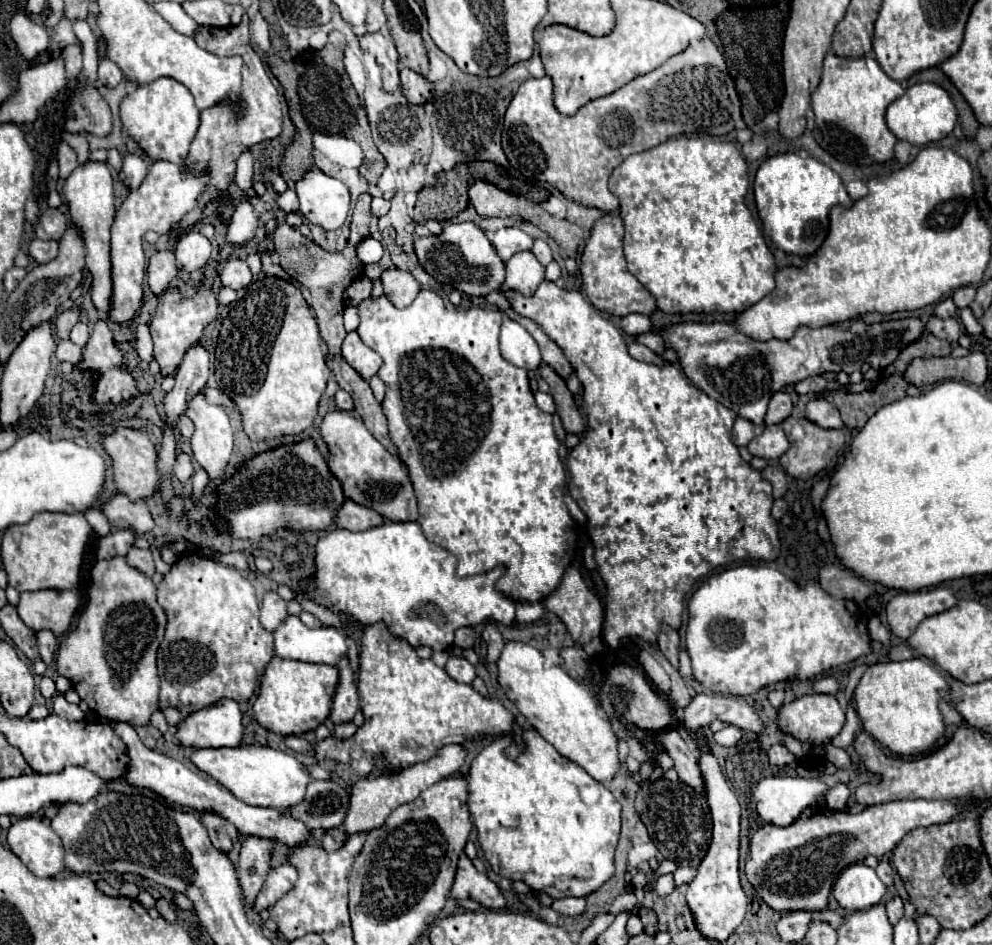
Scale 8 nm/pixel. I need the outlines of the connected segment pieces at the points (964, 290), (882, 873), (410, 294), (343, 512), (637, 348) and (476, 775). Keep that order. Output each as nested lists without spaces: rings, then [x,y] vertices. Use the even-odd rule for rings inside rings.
[[[972,285],[956,289],[956,291],[954,291],[954,295],[952,295],[952,299],[954,299],[954,303],[956,303],[956,307],[958,307],[958,309],[968,307],[968,305],[974,301],[974,297],[976,297],[976,287],[972,287]]]
[[[880,861],[880,863],[878,863],[876,875],[878,875],[880,881],[882,881],[884,885],[888,885],[888,887],[894,883],[894,877],[892,877],[892,875],[894,875],[894,869],[892,869],[892,865],[890,865],[888,861]]]
[[[396,267],[386,269],[380,279],[382,279],[382,285],[384,285],[384,295],[396,307],[408,307],[420,291],[418,281],[408,271],[400,271]]]
[[[346,499],[336,517],[334,517],[334,523],[342,529],[348,529],[348,531],[366,531],[368,527],[376,527],[376,525],[382,525],[382,517],[372,511],[372,509],[366,509],[362,505],[356,505],[354,501]]]
[[[630,343],[630,345],[628,345],[628,353],[630,353],[634,359],[644,361],[644,363],[662,363],[662,359],[660,359],[654,351],[650,351],[648,347],[638,345],[638,343]]]
[[[526,729],[522,733],[522,741],[524,741],[524,749],[520,751],[520,755],[516,759],[510,759],[506,755],[506,749],[514,743],[514,739],[510,735],[498,737],[492,745],[488,745],[486,749],[480,751],[480,755],[474,759],[474,763],[470,767],[470,773],[468,773],[468,811],[470,811],[470,817],[472,817],[474,825],[476,825],[476,829],[478,829],[478,843],[482,847],[482,853],[488,859],[488,863],[492,865],[494,873],[498,873],[502,877],[508,877],[508,879],[526,881],[526,885],[530,885],[532,889],[544,891],[552,899],[588,897],[590,893],[600,889],[614,875],[614,851],[616,851],[618,835],[620,835],[620,803],[614,799],[610,789],[606,789],[602,783],[594,781],[582,767],[578,767],[570,759],[558,755],[558,751],[548,741],[544,741],[538,731]]]

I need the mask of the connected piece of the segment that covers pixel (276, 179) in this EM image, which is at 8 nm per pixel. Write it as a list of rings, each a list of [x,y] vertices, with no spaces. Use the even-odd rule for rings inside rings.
[[[266,169],[266,171],[264,171],[264,179],[268,179],[268,181],[274,185],[274,189],[276,189],[278,193],[284,193],[284,191],[288,189],[286,181],[284,181],[280,175],[276,175],[274,171],[270,171],[270,169]]]

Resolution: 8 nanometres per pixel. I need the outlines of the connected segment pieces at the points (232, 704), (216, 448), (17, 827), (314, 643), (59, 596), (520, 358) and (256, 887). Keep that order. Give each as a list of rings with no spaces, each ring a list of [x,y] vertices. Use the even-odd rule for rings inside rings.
[[[220,699],[220,703],[190,713],[176,725],[176,739],[186,749],[218,749],[238,747],[242,739],[242,713],[236,701]]]
[[[198,393],[188,409],[186,409],[186,415],[192,419],[194,423],[194,435],[190,437],[190,445],[192,445],[192,453],[194,453],[194,459],[198,461],[198,465],[208,473],[210,479],[216,479],[224,473],[228,461],[230,461],[230,455],[232,455],[232,427],[230,427],[230,421],[228,421],[228,415],[222,407],[218,405],[210,405],[206,403],[204,395]]]
[[[40,817],[18,819],[8,829],[8,847],[36,877],[54,877],[66,869],[62,839]]]
[[[288,615],[272,635],[274,653],[294,661],[336,665],[346,653],[344,631],[336,631],[336,627],[310,629],[296,615]]]
[[[46,589],[20,593],[18,615],[34,633],[50,629],[56,637],[62,637],[72,629],[72,619],[80,609],[80,603],[80,595],[74,591]]]
[[[504,317],[502,329],[500,329],[500,353],[506,361],[526,371],[538,369],[542,361],[540,349],[532,339],[532,335],[522,325],[518,325],[508,317]]]
[[[248,837],[242,843],[240,851],[240,863],[238,863],[238,877],[240,887],[248,903],[252,903],[266,879],[268,873],[268,861],[272,853],[272,843],[268,839],[260,837]]]

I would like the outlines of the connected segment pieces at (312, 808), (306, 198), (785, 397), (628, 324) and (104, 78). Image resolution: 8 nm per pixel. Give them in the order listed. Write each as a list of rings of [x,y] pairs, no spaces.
[[[312,781],[306,799],[288,813],[302,819],[308,829],[332,829],[344,821],[348,803],[348,791],[336,781]]]
[[[314,167],[296,183],[296,193],[300,199],[300,213],[310,223],[324,229],[338,229],[346,221],[350,191],[342,181]]]
[[[778,391],[772,395],[770,403],[768,403],[768,413],[766,413],[766,425],[780,425],[786,417],[790,417],[792,413],[792,399],[788,393]]]
[[[632,313],[632,315],[622,317],[622,329],[624,329],[624,333],[628,333],[628,335],[638,335],[638,331],[650,333],[650,331],[654,331],[654,323],[652,323],[652,319],[646,317],[646,315]]]
[[[102,59],[102,61],[100,61],[98,81],[100,81],[104,87],[114,89],[114,87],[122,81],[122,77],[124,77],[124,73],[122,73],[122,69],[120,69],[114,61],[110,61],[110,59]]]

